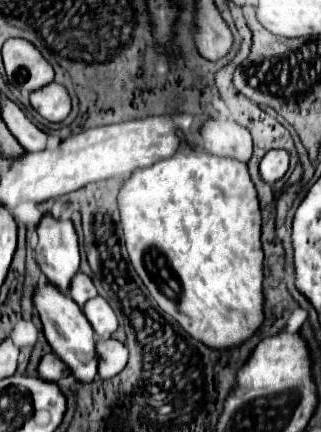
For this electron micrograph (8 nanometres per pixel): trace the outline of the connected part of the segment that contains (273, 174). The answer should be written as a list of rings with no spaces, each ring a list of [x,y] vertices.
[[[269,150],[261,160],[261,176],[267,184],[273,184],[275,180],[283,178],[289,170],[289,152],[287,150]]]

